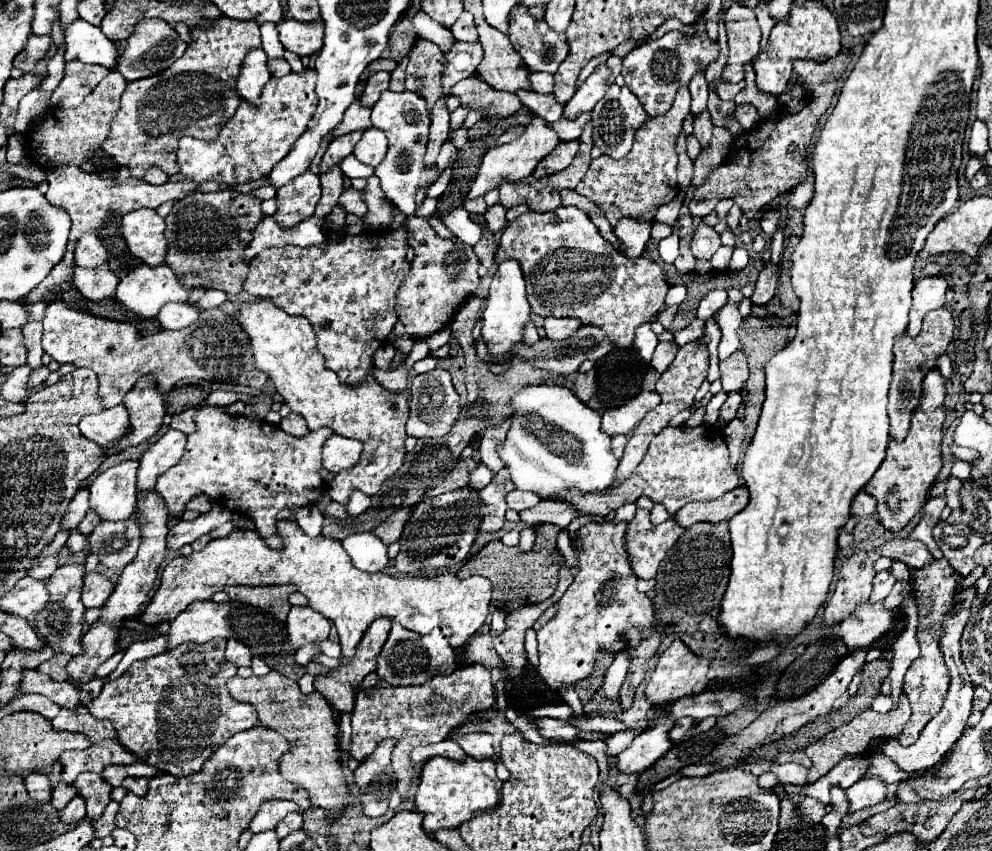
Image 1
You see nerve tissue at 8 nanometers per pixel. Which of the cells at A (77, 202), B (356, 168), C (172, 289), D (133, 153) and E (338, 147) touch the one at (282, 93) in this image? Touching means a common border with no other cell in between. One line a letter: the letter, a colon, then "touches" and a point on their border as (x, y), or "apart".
A: touches (188, 179)
B: apart
C: apart
D: touches (200, 138)
E: apart

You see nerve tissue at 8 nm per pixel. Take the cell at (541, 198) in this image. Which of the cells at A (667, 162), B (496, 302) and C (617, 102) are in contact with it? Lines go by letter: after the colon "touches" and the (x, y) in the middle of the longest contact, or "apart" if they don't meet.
A: touches (584, 174)
B: apart
C: touches (591, 130)

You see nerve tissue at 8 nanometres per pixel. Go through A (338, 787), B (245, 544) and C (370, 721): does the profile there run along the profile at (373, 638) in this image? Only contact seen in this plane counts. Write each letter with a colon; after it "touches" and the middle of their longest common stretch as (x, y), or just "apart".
A: touches (325, 699)
B: touches (364, 632)
C: touches (354, 700)

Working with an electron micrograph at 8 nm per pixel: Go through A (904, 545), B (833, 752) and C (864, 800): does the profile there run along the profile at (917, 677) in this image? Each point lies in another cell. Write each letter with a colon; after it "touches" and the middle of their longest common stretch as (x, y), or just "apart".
A: touches (923, 565)
B: touches (910, 713)
C: apart

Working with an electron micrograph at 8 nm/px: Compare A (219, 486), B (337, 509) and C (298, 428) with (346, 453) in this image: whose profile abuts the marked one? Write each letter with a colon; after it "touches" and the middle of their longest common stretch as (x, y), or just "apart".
A: touches (322, 450)
B: apart
C: apart

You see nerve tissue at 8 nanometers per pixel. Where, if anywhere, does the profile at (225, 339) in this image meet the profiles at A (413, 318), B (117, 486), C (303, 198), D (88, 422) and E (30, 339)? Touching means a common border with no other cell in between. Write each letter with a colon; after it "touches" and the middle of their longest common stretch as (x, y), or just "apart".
A: apart
B: apart
C: apart
D: touches (113, 406)
E: touches (41, 337)

